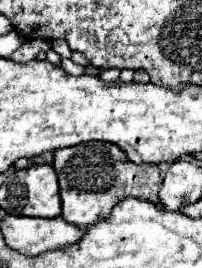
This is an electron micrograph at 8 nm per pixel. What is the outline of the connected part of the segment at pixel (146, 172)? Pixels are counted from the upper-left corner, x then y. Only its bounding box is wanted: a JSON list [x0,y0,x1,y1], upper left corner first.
[53,143,163,227]

